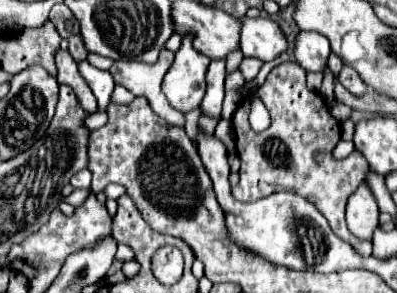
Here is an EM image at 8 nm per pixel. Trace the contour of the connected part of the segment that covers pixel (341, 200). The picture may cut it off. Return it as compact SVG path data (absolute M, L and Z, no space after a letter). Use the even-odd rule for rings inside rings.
M282 63L278 65L264 81L262 87L256 89L256 95L260 97L260 101L266 105L266 109L272 115L272 125L262 131L256 133L252 131L250 123L248 123L248 113L250 113L250 97L244 97L232 117L232 125L236 131L236 147L238 147L238 155L240 155L240 181L236 187L232 187L232 197L236 201L242 203L250 203L250 201L258 201L262 197L268 197L272 193L278 191L278 181L284 181L286 189L294 191L296 195L304 197L306 201L310 201L330 223L332 231L340 237L350 241L352 247L358 247L358 251L362 251L362 255L370 255L372 253L372 241L368 239L358 239L356 235L352 235L346 227L346 219L344 219L344 207L348 197L358 189L358 185L362 183L362 179L366 179L368 175L368 163L362 157L360 151L350 153L346 159L334 159L332 151L336 147L336 143L340 141L340 123L330 115L328 105L324 103L322 95L316 91L310 91L306 87L306 71L298 65L298 63Z

